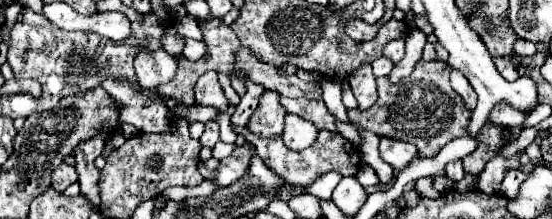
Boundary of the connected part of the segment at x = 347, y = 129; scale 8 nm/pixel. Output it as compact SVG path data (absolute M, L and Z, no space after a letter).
M334 118L334 120L336 120L336 126L338 126L338 132L340 132L342 136L346 136L356 148L362 148L364 140L362 140L362 136L358 134L358 130L356 130L352 124L348 124L348 122L342 122L342 120L338 120L338 118Z

